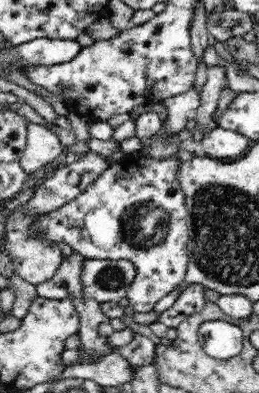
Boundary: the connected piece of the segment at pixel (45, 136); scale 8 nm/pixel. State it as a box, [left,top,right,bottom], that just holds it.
[19,123,62,174]

